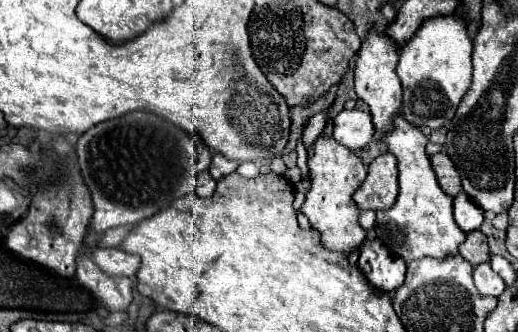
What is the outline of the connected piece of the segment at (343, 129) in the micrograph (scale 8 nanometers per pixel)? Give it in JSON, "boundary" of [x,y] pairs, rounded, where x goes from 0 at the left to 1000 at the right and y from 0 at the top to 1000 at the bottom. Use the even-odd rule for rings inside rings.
{"boundary":[[[664,328],[645,352],[645,419],[687,455],[707,443],[722,413],[722,370],[707,334]]]}

